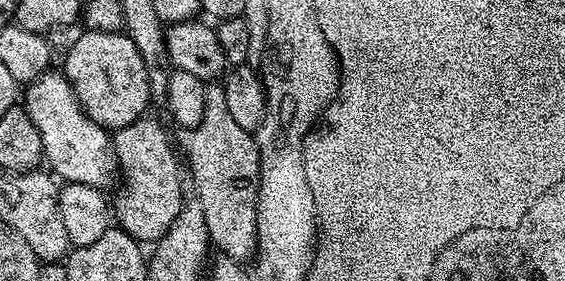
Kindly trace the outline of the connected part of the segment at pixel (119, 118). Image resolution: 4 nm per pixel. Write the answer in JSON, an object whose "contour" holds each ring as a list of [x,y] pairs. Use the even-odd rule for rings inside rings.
{"contour":[[[88,29],[67,50],[67,59],[61,72],[73,88],[77,100],[87,117],[108,132],[114,132],[133,124],[148,113],[147,102],[152,101],[149,92],[149,76],[145,72],[145,60],[137,52],[137,44],[125,32],[110,34]]]}

